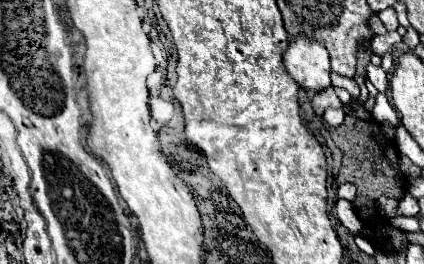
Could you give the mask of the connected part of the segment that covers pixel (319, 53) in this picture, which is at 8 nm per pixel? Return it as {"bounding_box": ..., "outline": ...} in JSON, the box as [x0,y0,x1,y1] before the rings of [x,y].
{"bounding_box":[284,34,330,94],"outline":[[[298,34],[298,36],[290,36],[288,48],[284,50],[284,66],[290,72],[290,76],[310,94],[316,90],[324,90],[328,88],[330,82],[330,58],[328,58],[328,50],[324,48],[324,44],[320,44],[318,40],[308,38],[306,34]]]}

